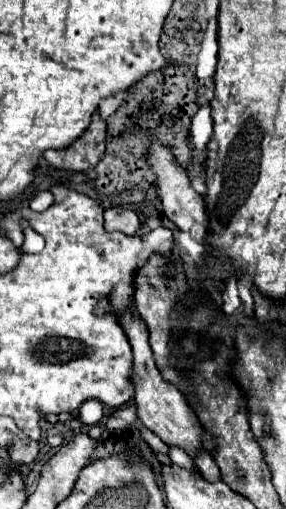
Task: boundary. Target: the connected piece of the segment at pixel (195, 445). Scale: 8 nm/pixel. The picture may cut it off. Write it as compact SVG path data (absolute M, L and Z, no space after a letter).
M133 309L121 311L117 319L119 319L117 323L127 333L127 339L133 349L133 371L129 377L135 387L133 403L137 407L137 417L141 419L141 423L147 429L151 429L155 435L159 435L163 443L167 443L167 445L175 443L175 445L183 447L189 455L197 453L201 449L201 427L199 427L193 411L185 403L181 391L161 377L161 371L153 359L153 351L147 341L147 325L143 323L143 319L139 319L139 315Z

